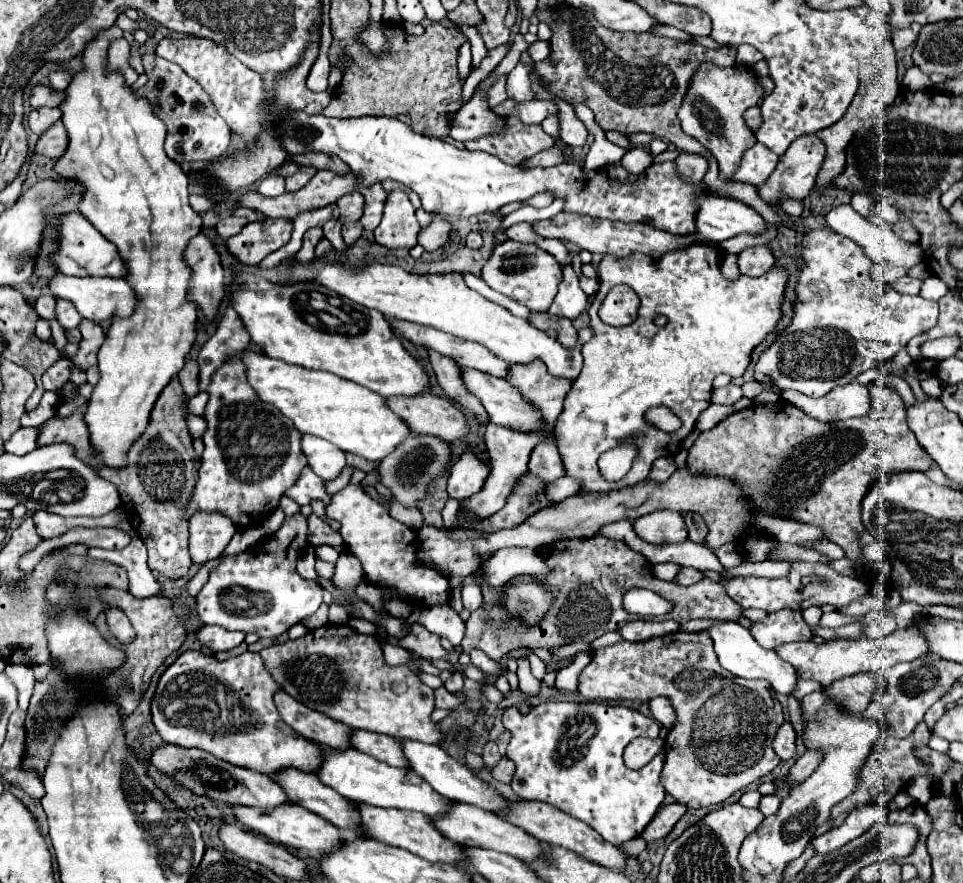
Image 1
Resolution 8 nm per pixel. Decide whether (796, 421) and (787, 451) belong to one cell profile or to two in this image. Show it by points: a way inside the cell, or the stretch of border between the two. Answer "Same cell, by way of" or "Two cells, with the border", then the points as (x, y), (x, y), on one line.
Same cell, by way of (781, 440)

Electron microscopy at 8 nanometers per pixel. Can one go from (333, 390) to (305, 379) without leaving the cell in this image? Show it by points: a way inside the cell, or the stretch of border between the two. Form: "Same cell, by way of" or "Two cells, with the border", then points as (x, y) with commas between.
Same cell, by way of (313, 391)

